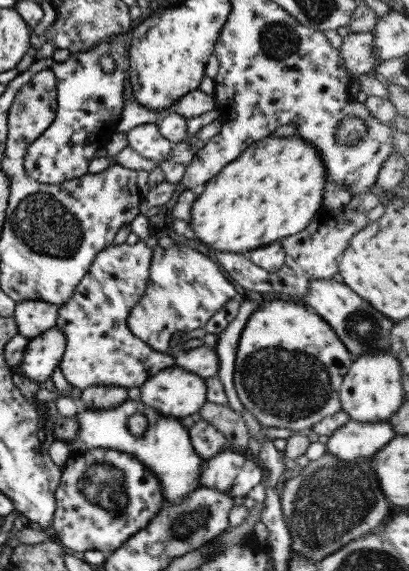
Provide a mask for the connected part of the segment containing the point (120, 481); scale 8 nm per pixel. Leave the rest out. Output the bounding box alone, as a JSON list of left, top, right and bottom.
[52,447,163,554]

